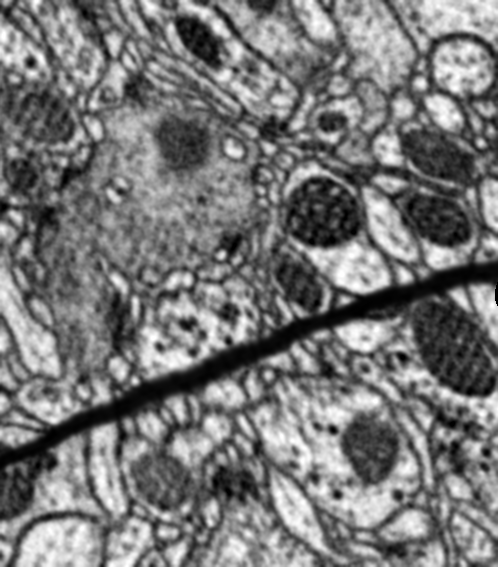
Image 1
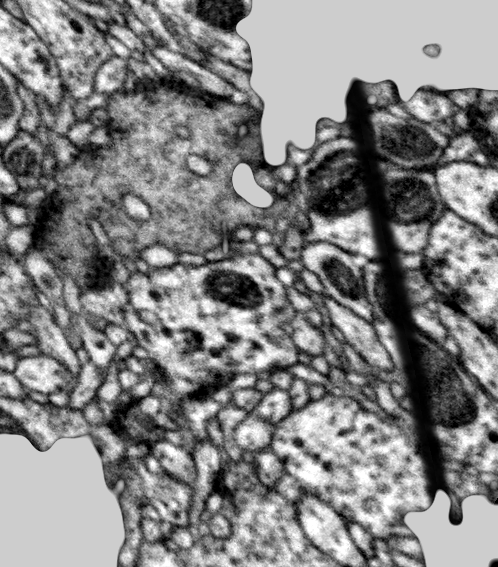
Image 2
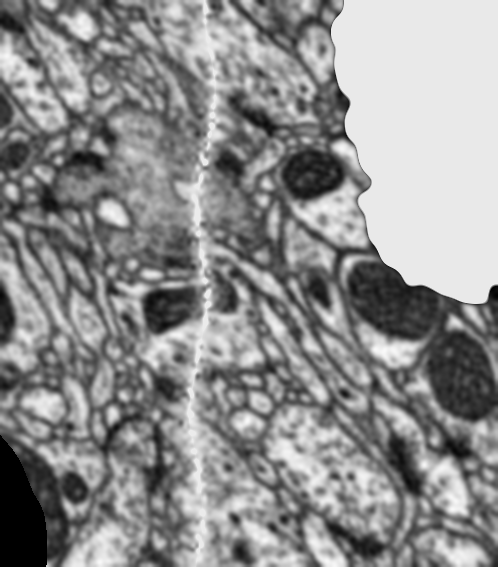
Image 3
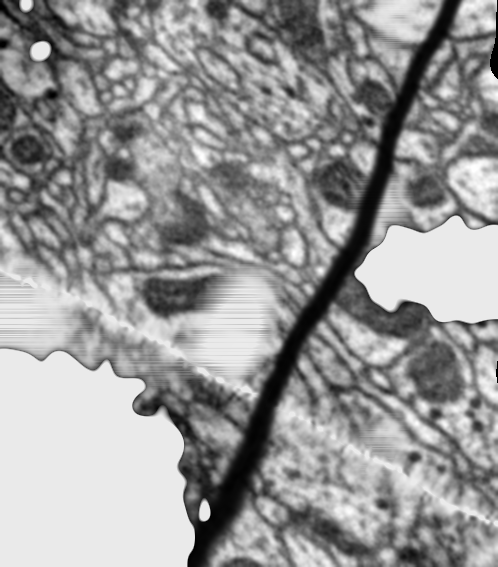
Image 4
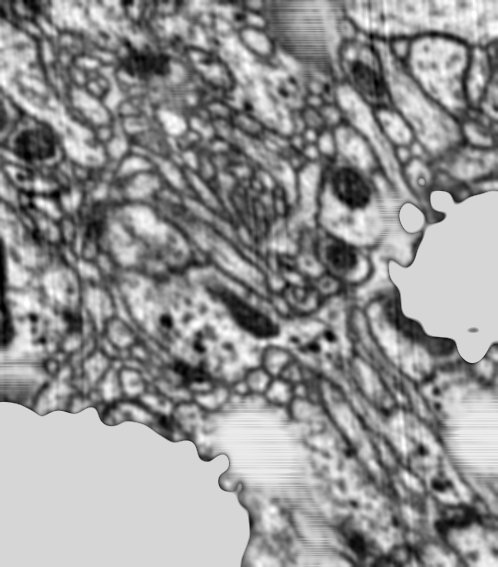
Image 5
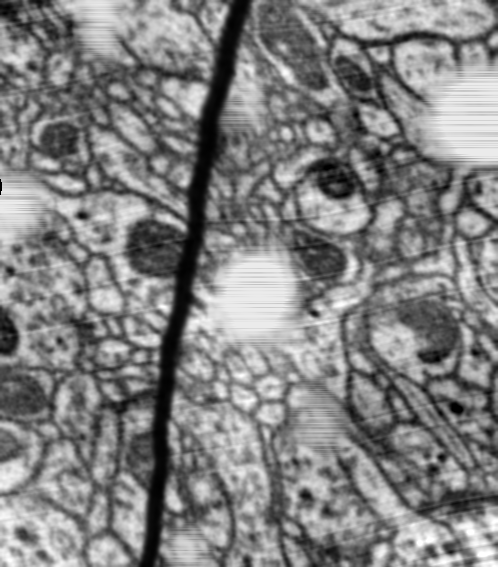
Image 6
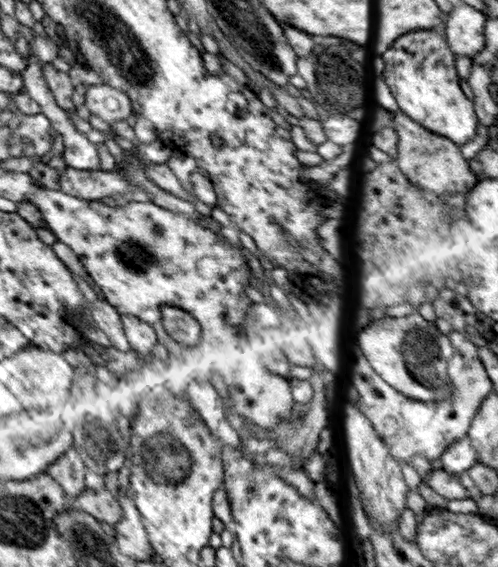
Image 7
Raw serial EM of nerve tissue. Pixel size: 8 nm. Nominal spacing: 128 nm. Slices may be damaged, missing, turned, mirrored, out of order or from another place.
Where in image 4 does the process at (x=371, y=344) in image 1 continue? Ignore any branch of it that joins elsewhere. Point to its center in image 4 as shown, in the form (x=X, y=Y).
(x=377, y=320)

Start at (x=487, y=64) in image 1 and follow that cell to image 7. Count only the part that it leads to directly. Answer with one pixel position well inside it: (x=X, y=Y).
(x=418, y=67)

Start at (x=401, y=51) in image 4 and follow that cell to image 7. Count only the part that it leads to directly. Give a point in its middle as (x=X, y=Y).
(x=434, y=163)

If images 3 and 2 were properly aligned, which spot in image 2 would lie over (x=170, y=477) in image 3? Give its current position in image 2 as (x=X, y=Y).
(x=177, y=458)

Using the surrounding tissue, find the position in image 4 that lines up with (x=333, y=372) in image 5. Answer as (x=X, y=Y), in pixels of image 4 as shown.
(x=301, y=366)

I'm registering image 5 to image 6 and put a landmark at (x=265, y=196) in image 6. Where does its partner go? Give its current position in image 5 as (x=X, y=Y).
(x=296, y=199)

